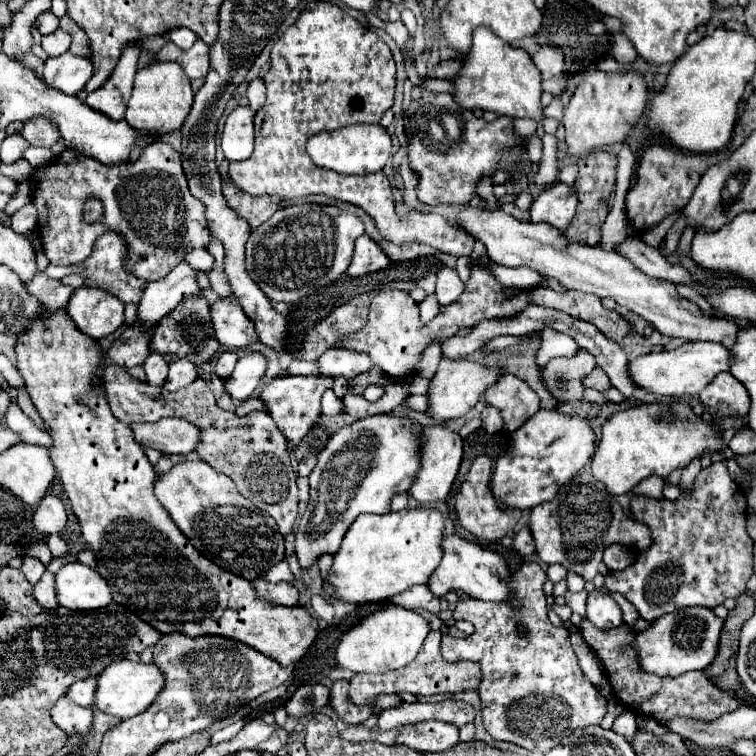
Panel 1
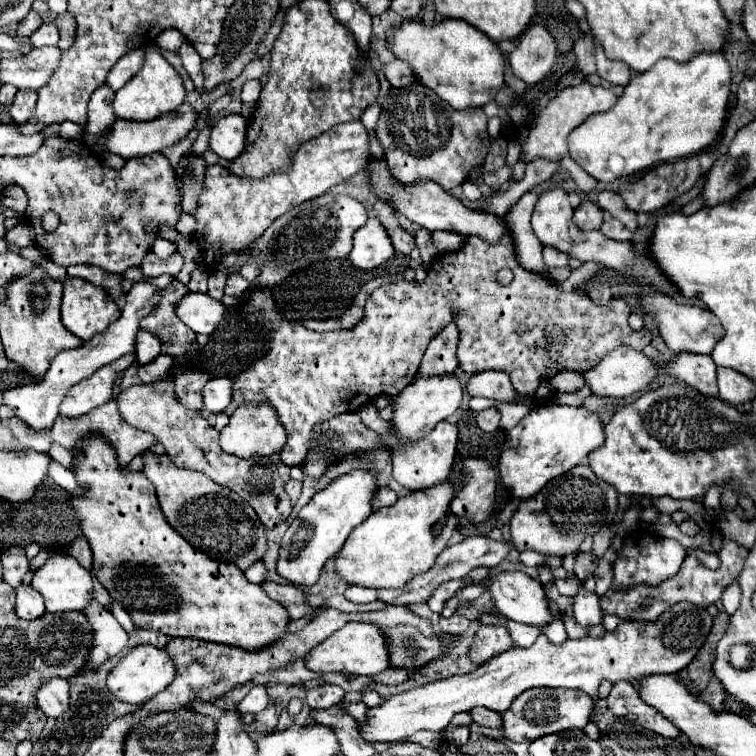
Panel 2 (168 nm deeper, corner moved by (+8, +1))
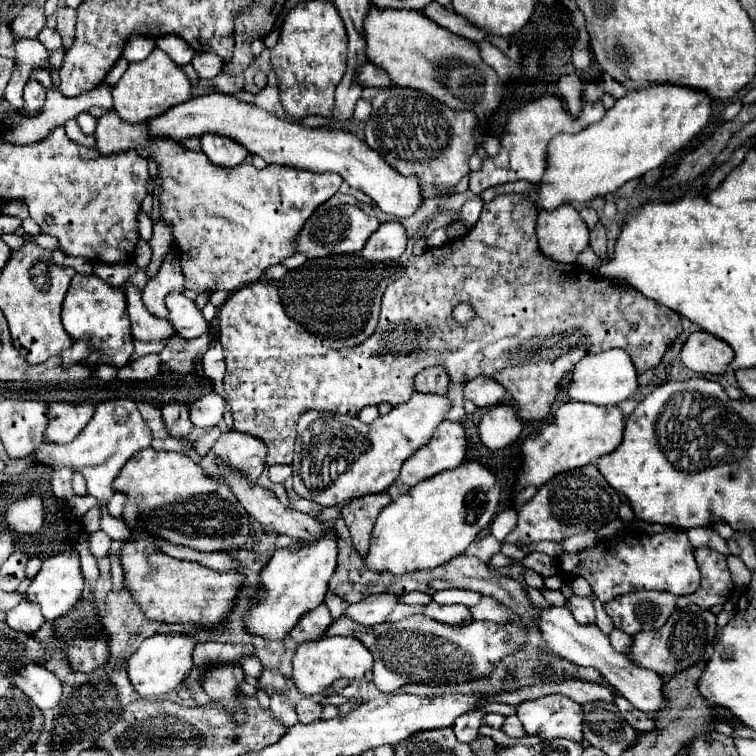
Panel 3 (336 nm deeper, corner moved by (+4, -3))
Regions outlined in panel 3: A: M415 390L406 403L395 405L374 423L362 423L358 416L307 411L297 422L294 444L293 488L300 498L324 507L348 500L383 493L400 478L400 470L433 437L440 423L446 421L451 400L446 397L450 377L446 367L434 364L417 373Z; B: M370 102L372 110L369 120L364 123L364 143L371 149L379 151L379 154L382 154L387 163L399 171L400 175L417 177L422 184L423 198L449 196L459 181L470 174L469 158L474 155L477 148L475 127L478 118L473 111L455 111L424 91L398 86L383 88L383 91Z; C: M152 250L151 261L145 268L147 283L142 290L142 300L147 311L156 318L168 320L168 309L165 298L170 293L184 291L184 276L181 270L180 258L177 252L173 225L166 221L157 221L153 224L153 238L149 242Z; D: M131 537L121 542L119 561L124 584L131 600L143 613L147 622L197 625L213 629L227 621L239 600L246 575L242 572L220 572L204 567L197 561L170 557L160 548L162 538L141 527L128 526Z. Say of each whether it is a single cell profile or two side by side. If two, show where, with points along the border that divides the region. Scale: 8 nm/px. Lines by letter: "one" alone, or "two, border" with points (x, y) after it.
A: two, border (416, 391), (431, 392), (445, 394)
B: one
C: two, border (176, 250), (172, 249), (164, 257), (155, 275), (148, 280)
D: one

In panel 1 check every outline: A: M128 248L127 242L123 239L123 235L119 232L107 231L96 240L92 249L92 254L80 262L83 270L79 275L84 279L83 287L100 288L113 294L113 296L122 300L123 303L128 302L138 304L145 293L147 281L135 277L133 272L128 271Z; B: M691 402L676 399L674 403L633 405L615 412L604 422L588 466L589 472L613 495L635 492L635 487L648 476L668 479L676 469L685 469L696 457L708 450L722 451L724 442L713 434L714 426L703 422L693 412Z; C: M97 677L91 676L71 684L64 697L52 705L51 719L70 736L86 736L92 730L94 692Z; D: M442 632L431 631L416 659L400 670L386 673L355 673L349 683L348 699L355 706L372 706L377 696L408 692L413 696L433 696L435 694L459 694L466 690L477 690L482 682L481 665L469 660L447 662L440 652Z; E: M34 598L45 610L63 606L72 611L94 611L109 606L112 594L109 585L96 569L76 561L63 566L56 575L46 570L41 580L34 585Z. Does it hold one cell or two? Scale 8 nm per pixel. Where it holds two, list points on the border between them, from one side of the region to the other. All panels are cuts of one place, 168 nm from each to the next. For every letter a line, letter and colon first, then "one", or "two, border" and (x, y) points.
A: one
B: one
C: two, border (64, 697), (79, 705), (91, 707)
D: one
E: two, border (56, 575), (54, 578), (54, 590), (59, 605)

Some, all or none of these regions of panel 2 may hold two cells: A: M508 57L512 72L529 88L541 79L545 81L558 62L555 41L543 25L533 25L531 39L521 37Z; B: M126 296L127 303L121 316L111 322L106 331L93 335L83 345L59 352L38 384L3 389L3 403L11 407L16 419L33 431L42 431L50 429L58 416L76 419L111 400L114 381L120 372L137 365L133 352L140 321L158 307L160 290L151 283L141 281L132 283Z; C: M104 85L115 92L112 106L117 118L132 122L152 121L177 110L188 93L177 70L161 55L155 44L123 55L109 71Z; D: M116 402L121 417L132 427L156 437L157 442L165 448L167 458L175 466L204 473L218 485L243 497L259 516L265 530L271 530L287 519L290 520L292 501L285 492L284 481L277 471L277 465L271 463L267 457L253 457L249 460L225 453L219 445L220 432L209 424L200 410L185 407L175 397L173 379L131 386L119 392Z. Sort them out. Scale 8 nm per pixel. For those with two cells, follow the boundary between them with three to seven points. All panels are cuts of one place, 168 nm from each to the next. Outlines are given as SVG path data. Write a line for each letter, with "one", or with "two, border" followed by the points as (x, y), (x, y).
A: one
B: two, border (132, 353), (99, 367), (75, 383), (62, 397), (58, 406), (59, 415)
C: two, border (144, 48), (143, 62), (139, 70), (116, 92)
D: one

